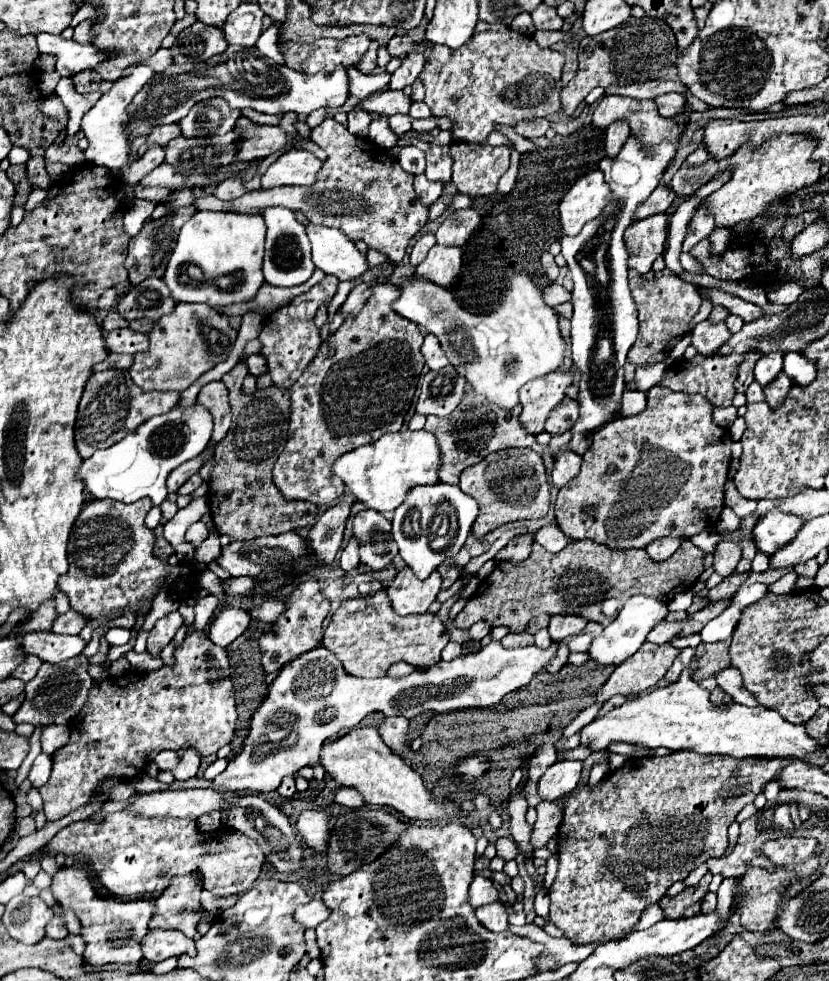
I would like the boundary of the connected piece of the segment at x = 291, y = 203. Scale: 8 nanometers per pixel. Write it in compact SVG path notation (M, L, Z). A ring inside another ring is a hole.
M327 118L323 124L313 128L311 140L327 152L327 160L323 162L321 172L317 174L317 182L313 186L279 186L271 190L261 188L255 192L247 192L229 202L231 210L239 214L263 214L263 210L271 206L301 210L309 222L343 230L349 240L363 240L369 248L385 254L393 264L399 264L405 256L405 246L427 222L427 208L417 200L417 194L413 190L413 174L405 172L399 162L389 154L389 150L373 144L369 138L353 136L343 124L335 122L333 118Z

